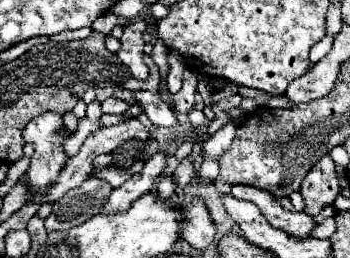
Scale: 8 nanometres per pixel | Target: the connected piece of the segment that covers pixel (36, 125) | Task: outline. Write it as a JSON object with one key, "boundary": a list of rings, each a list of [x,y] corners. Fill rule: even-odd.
{"boundary":[[[42,113],[34,117],[22,133],[26,143],[34,143],[32,165],[26,173],[34,193],[48,191],[48,187],[56,183],[62,167],[68,161],[66,153],[62,151],[62,143],[66,137],[58,133],[60,127],[62,127],[60,115]]]}

